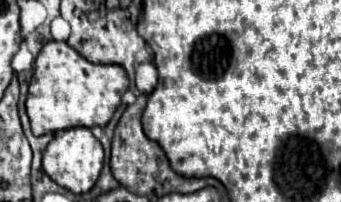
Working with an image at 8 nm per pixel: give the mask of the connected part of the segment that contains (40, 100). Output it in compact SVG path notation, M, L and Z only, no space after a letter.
M47 42L35 58L33 78L29 82L27 116L35 136L69 130L77 126L105 126L115 108L121 104L121 94L127 90L127 72L117 64L93 64L85 60L67 42Z

